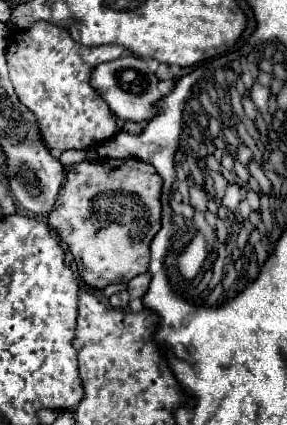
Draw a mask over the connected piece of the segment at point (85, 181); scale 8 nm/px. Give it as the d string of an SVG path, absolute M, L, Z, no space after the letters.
M101 159L99 163L83 161L77 163L75 173L67 173L67 183L61 193L63 205L55 205L47 215L47 221L75 255L81 279L89 287L105 289L111 283L129 281L149 269L149 243L161 229L161 187L163 179L157 175L155 167L141 159Z

